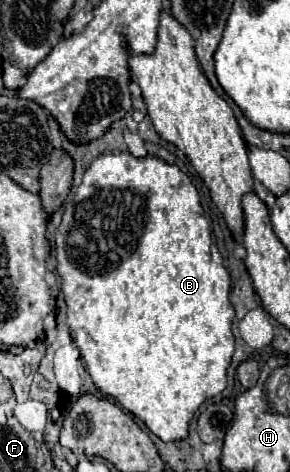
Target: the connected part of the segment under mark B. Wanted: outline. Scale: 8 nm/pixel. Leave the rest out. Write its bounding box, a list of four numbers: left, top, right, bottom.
[56,152,234,442]

